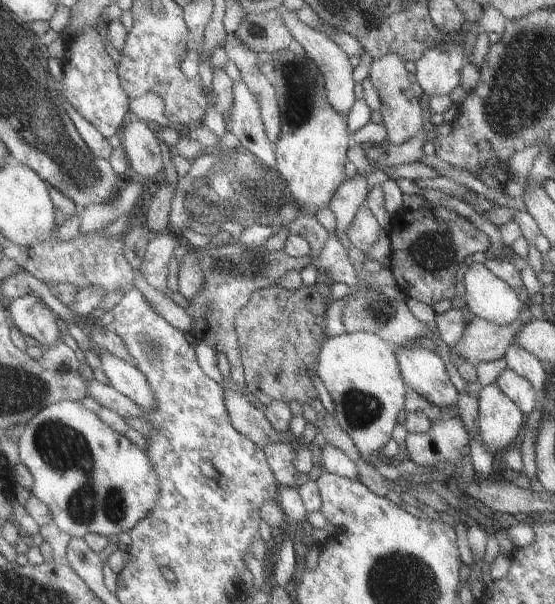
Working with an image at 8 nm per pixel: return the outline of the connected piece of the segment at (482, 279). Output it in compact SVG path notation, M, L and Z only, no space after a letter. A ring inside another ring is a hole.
M481 258L468 260L469 267L463 273L463 285L465 285L465 301L466 307L475 315L476 318L481 318L495 325L507 325L513 323L515 319L519 319L521 309L525 307L517 292L502 279L493 275Z

